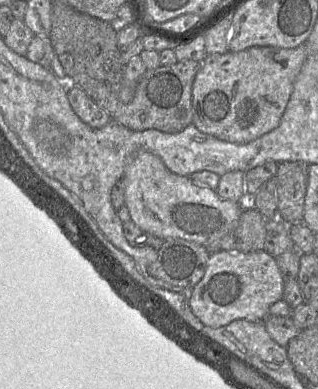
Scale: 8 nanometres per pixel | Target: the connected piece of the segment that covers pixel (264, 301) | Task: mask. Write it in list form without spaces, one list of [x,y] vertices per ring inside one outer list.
[[[216,251],[210,254],[202,279],[192,288],[190,308],[204,326],[218,328],[237,319],[264,321],[270,306],[283,299],[284,279],[275,257],[266,251]]]

